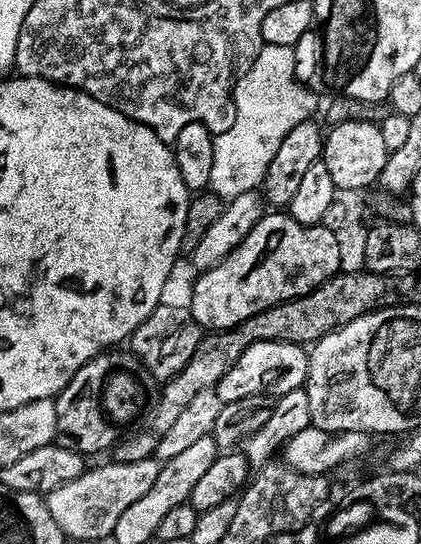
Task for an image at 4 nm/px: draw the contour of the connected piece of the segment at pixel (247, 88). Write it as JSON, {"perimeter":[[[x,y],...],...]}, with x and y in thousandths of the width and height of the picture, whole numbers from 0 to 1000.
{"perimeter":[[[627,81],[613,103],[558,154],[558,219],[544,243],[511,248],[506,316],[496,324],[499,355],[527,368],[572,360],[572,353],[615,349],[639,301],[667,257],[686,250],[686,235],[732,222],[748,202],[748,180],[710,153],[701,138],[701,97],[686,85]]]}

